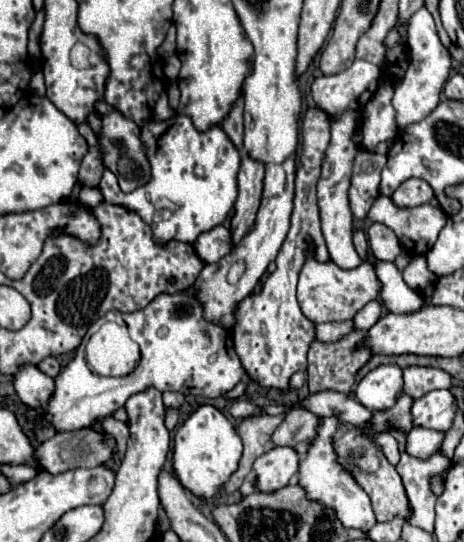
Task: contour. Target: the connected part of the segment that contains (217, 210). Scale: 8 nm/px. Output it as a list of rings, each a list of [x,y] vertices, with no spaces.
[[[175,114],[165,122],[147,122],[141,140],[147,146],[147,158],[151,162],[151,182],[131,194],[123,194],[115,174],[103,170],[99,180],[103,200],[137,212],[139,218],[151,226],[155,242],[159,244],[169,240],[193,244],[199,232],[223,224],[237,198],[237,172],[241,164],[239,150],[225,130],[221,126],[211,126],[199,132],[189,116]]]

